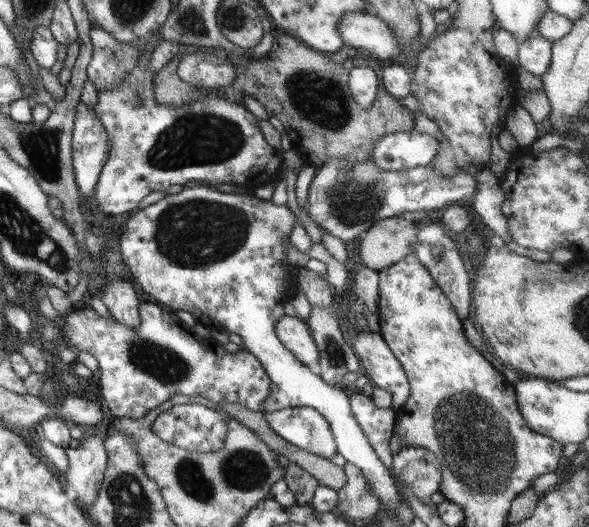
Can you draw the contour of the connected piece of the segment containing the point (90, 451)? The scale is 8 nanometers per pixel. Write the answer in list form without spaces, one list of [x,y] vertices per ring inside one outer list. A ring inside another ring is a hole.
[[[84,437],[81,444],[65,449],[68,455],[68,470],[64,472],[73,500],[84,510],[90,510],[103,483],[108,451],[101,437]]]

